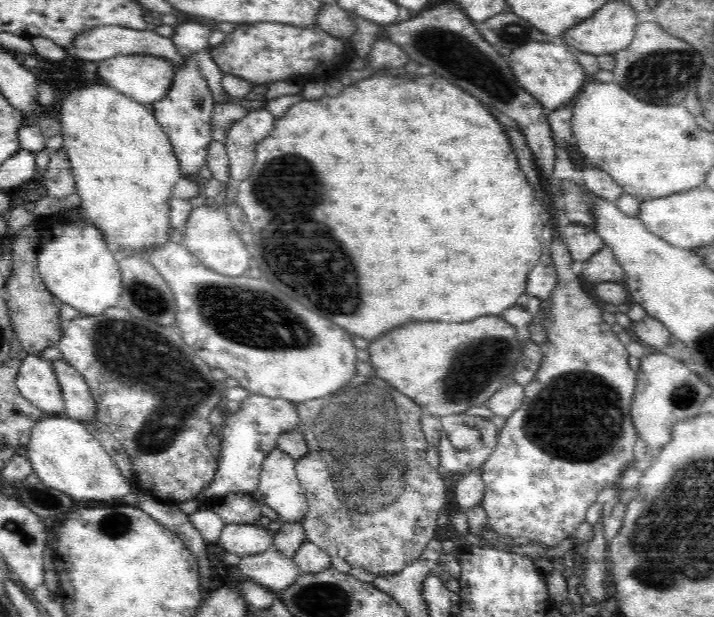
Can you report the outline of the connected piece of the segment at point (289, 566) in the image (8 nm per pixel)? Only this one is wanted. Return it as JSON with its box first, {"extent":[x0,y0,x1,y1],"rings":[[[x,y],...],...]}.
{"extent":[238,546,297,592],"rings":[[[270,546],[260,554],[241,557],[238,570],[270,591],[279,592],[297,579],[295,565],[293,558],[286,558]]]}

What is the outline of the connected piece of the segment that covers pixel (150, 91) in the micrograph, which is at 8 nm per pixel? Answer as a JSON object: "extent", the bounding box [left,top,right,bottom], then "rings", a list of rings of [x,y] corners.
{"extent":[96,54,176,107],"rings":[[[120,54],[108,60],[97,61],[96,64],[96,72],[112,88],[149,107],[152,102],[158,102],[160,98],[168,94],[176,72],[176,68],[169,60],[147,54]]]}

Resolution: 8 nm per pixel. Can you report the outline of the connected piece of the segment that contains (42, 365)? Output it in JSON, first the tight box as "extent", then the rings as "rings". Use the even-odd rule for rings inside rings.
{"extent":[15,355,64,416],"rings":[[[28,355],[21,360],[15,380],[20,394],[47,416],[64,416],[64,399],[59,382],[56,380],[52,361],[39,355]]]}

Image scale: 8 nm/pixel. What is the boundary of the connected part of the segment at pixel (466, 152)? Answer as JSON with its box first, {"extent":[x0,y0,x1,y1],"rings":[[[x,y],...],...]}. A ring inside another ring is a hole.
{"extent":[235,74,550,342],"rings":[[[378,74],[344,88],[344,92],[334,98],[324,96],[320,100],[301,100],[292,105],[282,118],[275,120],[274,128],[257,146],[255,163],[248,178],[238,184],[235,203],[248,216],[252,231],[256,228],[260,250],[264,250],[264,262],[258,262],[258,268],[266,276],[272,276],[272,282],[276,282],[278,290],[288,298],[300,302],[308,310],[316,310],[316,314],[328,318],[332,324],[347,330],[352,336],[360,336],[371,342],[380,334],[414,320],[468,322],[478,316],[500,315],[502,310],[518,305],[520,295],[527,292],[528,274],[548,245],[550,216],[546,215],[546,207],[526,175],[520,172],[517,156],[510,148],[504,128],[474,96],[466,94],[458,86],[442,78],[436,80],[438,84],[430,82],[430,78],[406,82],[396,76]]]}

